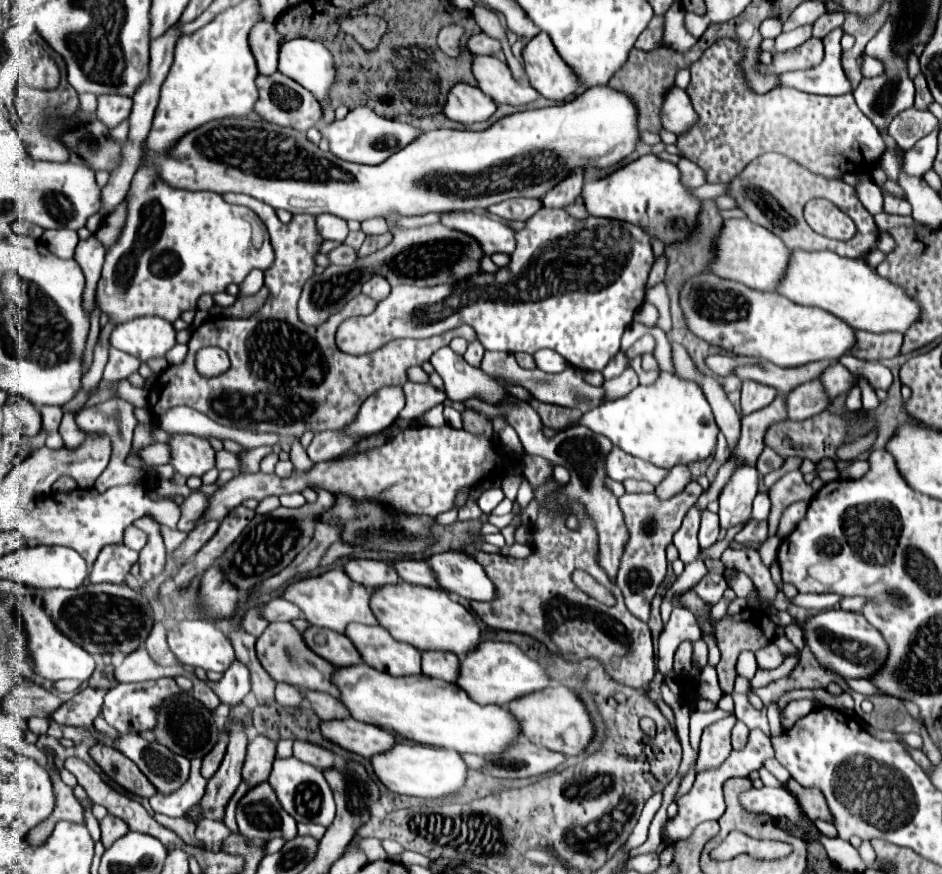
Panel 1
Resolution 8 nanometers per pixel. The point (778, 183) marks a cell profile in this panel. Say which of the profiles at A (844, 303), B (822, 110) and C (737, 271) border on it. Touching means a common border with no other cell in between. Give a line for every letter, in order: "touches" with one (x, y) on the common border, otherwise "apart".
A: touches (829, 250)
B: touches (791, 159)
C: touches (770, 231)

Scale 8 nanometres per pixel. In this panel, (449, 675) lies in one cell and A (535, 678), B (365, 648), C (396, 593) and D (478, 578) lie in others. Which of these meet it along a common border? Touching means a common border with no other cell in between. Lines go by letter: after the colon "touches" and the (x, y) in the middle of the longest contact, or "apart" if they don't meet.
A: touches (458, 670)
B: touches (420, 663)
C: touches (442, 651)
D: apart

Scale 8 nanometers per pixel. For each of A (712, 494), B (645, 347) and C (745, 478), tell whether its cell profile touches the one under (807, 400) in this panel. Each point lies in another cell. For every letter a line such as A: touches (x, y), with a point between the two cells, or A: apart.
A: touches (785, 406)
B: apart
C: apart

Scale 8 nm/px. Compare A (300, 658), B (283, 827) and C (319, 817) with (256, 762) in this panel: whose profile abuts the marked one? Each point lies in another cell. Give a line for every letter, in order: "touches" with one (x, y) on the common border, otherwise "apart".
A: apart
B: touches (240, 799)
C: touches (271, 769)

